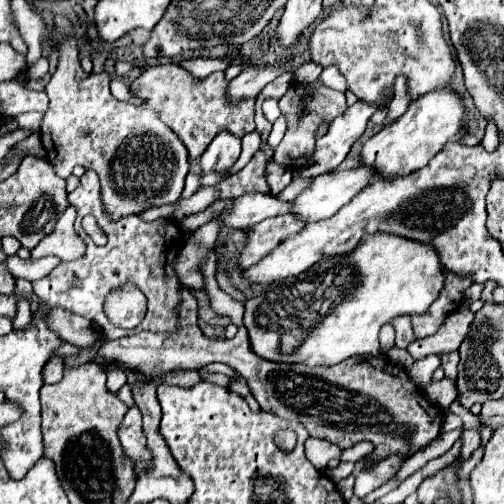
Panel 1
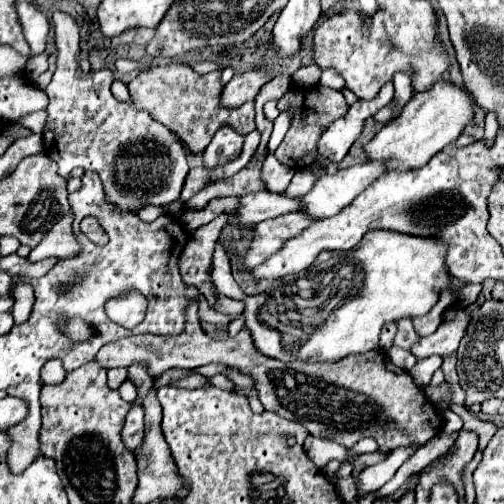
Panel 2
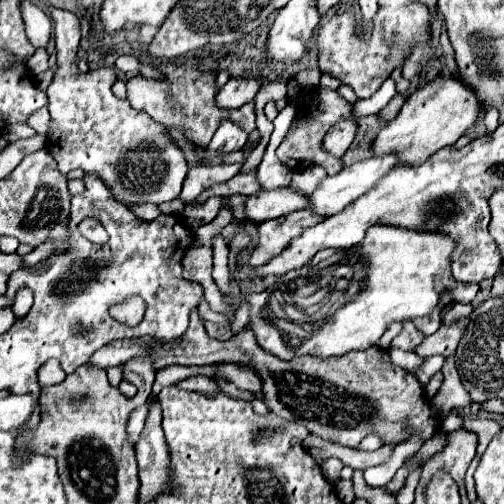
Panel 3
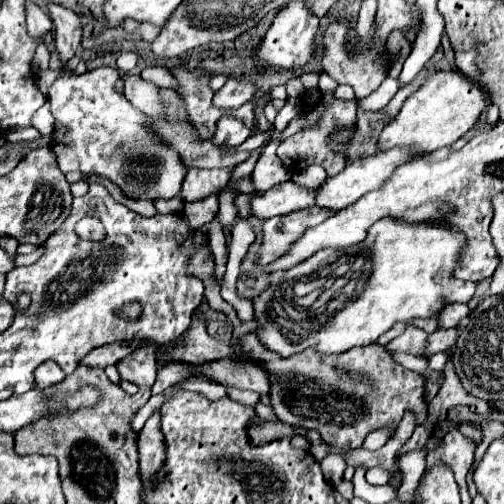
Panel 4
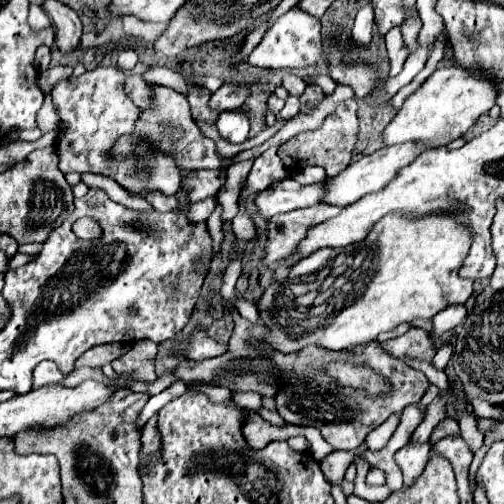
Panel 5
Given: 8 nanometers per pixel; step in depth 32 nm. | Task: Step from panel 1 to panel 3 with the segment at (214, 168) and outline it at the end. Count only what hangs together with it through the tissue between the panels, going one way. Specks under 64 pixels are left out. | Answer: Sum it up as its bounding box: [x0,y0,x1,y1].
[208,122,248,160]

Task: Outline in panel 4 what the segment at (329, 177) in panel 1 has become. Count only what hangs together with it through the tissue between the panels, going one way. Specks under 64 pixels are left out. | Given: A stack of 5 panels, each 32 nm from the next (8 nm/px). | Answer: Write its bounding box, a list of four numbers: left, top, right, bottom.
[314,148,410,212]

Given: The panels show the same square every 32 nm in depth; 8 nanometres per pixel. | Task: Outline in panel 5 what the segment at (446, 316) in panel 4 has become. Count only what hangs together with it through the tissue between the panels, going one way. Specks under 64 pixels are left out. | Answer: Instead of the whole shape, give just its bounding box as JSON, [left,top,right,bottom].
[430,304,467,334]

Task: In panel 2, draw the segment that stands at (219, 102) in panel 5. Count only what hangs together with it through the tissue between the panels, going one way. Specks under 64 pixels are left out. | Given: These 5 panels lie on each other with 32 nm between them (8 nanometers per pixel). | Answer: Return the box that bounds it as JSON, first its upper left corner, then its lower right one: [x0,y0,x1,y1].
[224,70,274,108]

